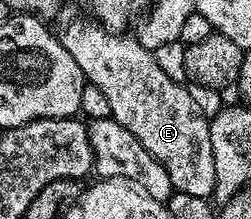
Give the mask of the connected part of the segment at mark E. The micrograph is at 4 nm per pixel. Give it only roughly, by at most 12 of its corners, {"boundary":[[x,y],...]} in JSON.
{"boundary":[[138,37],[59,42],[175,190],[215,192],[211,123]]}

